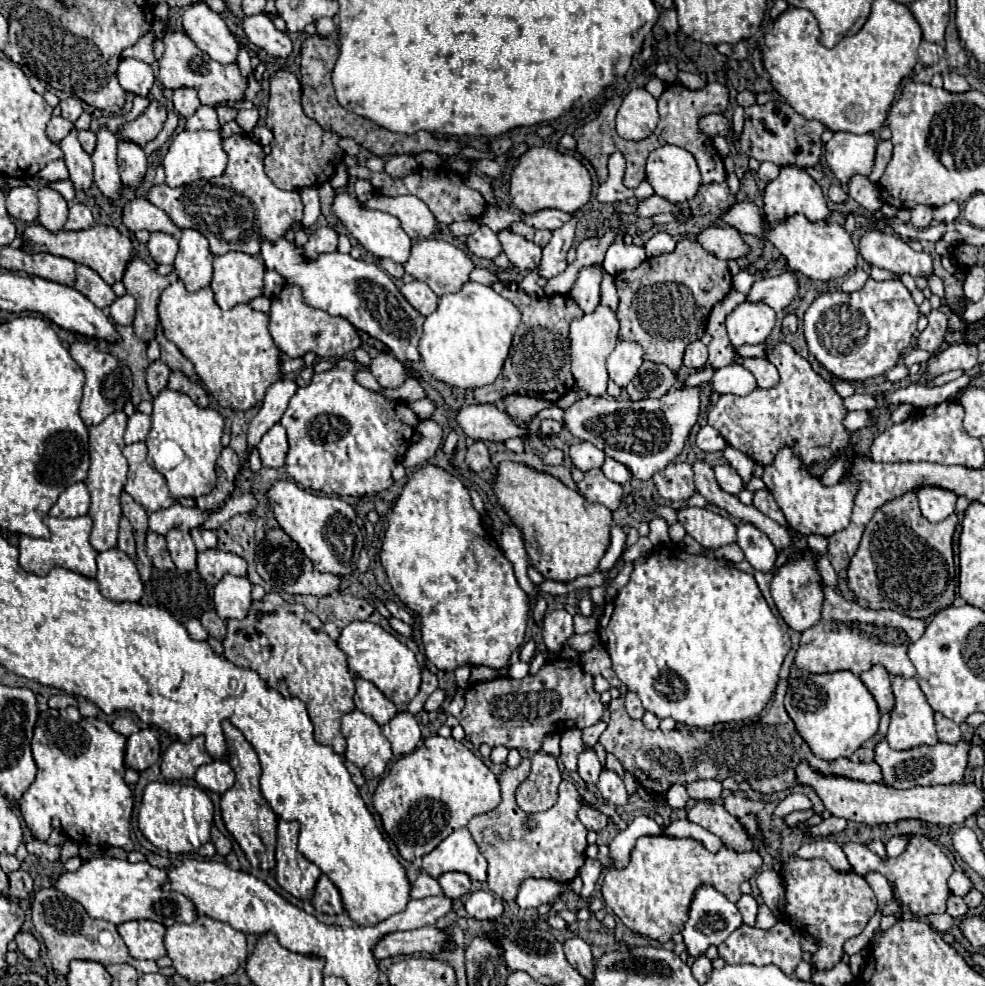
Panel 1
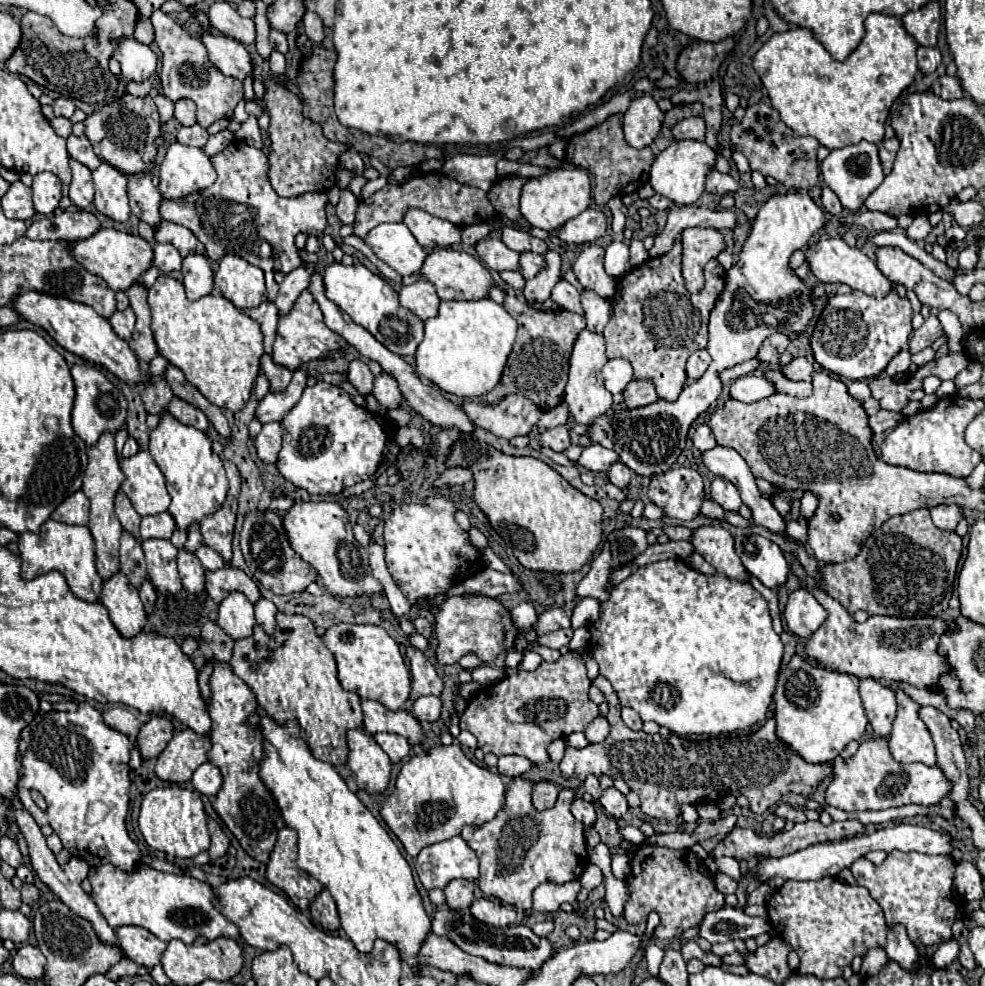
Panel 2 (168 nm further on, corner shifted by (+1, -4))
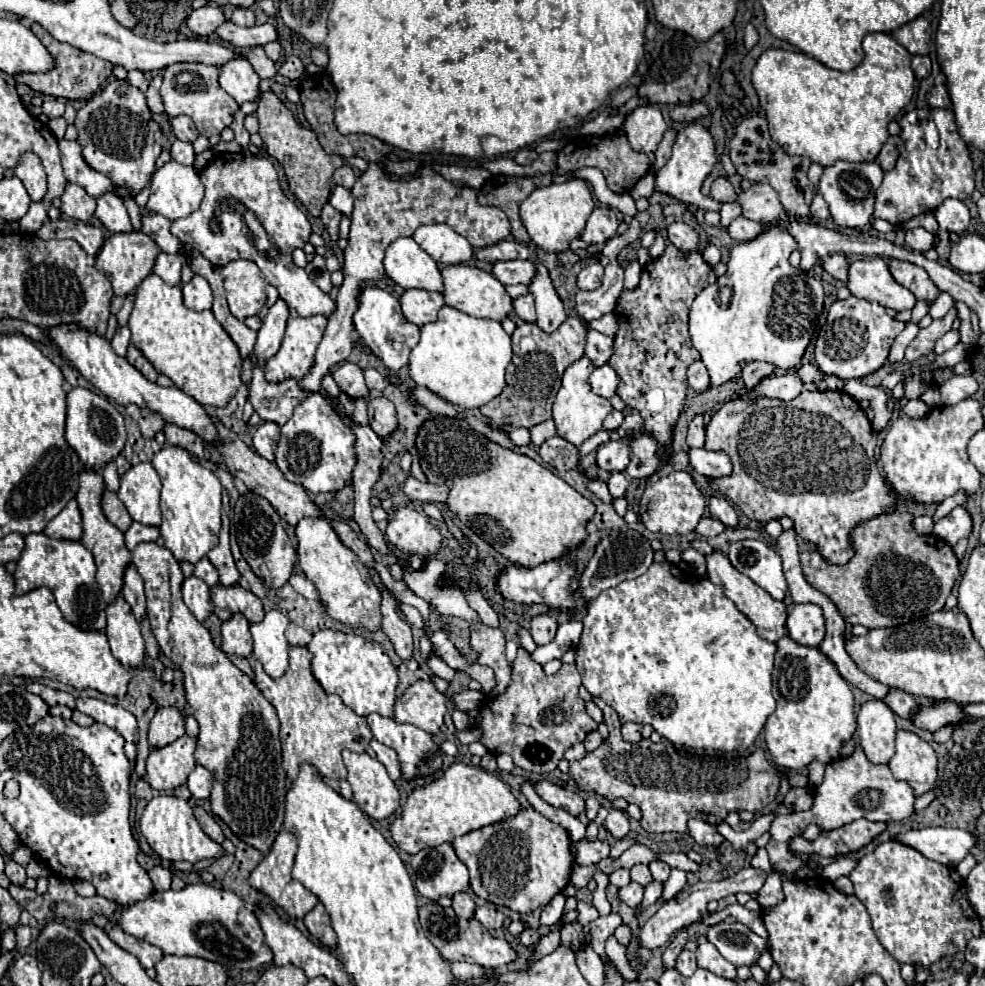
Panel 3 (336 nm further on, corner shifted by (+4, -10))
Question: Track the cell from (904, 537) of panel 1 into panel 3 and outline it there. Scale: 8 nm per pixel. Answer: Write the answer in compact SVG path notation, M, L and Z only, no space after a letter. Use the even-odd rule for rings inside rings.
M890 512L890 514L880 514L866 520L864 524L852 528L850 542L852 542L854 556L844 566L828 564L818 550L802 552L800 564L806 580L816 590L824 592L838 606L842 618L854 626L862 624L866 628L892 628L904 622L924 618L936 610L942 610L946 596L950 594L956 578L960 576L958 560L952 548L946 542L938 542L938 548L934 544L928 544L926 536L920 536L914 532L912 514L908 512Z

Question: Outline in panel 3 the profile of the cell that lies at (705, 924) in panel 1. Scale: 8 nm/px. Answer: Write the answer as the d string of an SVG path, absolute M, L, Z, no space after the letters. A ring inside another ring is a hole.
M718 922L710 928L708 942L712 942L718 952L736 968L756 964L760 954L768 948L768 942L764 938L756 936L748 926L740 922Z

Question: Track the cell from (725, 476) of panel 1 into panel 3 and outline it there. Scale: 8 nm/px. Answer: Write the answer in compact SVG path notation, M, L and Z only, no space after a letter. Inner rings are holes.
M712 496L710 502L708 502L708 510L710 510L712 518L720 520L724 526L734 528L736 522L738 522L736 508L734 508L734 506L724 498L724 496Z

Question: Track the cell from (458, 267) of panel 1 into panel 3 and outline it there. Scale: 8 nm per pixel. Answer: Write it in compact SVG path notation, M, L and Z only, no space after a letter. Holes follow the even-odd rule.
M456 264L456 266L446 266L442 270L442 278L444 278L444 300L448 306L458 308L474 318L490 318L496 322L502 322L504 318L510 316L512 312L512 298L508 296L508 292L504 290L504 286L488 272L476 268L476 266L468 266L468 264Z

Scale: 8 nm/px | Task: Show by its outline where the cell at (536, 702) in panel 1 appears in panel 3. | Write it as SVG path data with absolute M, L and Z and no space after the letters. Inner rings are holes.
M520 646L506 692L496 698L486 698L480 706L482 722L478 726L484 732L480 742L494 754L508 752L514 758L514 764L522 770L534 774L556 770L564 752L598 728L586 714L584 700L578 696L580 684L580 674L574 664L562 664L554 676L546 676L542 666Z

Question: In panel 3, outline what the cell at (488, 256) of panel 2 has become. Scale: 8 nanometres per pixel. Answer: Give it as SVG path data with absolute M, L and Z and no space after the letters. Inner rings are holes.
M508 260L494 264L494 276L506 284L530 284L536 276L536 268L532 260Z

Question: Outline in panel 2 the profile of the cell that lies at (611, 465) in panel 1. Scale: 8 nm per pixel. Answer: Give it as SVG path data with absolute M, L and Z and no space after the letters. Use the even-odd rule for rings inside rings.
M615 462L609 470L607 470L607 478L611 484L619 486L619 488L625 488L629 484L629 478L631 478L631 470L623 464L623 462Z

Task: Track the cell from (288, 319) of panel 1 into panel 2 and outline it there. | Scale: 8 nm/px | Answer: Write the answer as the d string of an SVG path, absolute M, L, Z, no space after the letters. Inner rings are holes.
M303 290L301 296L297 298L297 302L293 304L289 314L281 314L279 316L279 328L277 328L277 338L273 344L273 362L279 366L285 366L289 370L295 370L297 366L309 362L309 360L319 360L329 356L335 350L343 350L347 346L347 342L331 332L325 326L323 320L323 312L319 308L319 304L315 302L315 298L311 296L311 292Z

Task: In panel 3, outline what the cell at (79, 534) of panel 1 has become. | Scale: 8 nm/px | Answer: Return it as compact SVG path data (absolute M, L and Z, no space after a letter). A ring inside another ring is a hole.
M28 534L26 548L18 560L14 572L14 596L22 596L34 588L46 586L52 590L58 608L64 618L80 630L104 632L106 630L106 602L96 584L96 566L92 554L82 546L82 542L54 540L46 534Z

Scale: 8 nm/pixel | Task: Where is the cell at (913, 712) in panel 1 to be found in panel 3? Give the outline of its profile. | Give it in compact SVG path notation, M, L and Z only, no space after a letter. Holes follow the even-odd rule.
M900 730L896 734L896 754L888 768L896 780L904 780L914 790L914 796L922 796L934 788L936 782L936 754L934 748L912 732Z

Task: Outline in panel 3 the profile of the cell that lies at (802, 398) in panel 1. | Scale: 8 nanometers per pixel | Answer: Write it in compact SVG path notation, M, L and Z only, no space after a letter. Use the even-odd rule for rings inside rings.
M804 390L800 396L796 396L790 402L782 402L776 398L754 398L754 400L744 400L744 398L736 398L726 402L710 420L708 428L706 428L706 450L722 450L730 456L732 462L732 474L722 478L722 490L718 490L720 494L724 494L728 500L732 500L750 520L754 522L770 522L770 520L780 520L782 516L788 516L794 522L794 530L798 536L802 536L806 542L812 542L820 554L824 554L824 558L832 564L846 564L852 558L852 548L850 548L850 530L852 526L858 526L860 522L866 522L868 518L886 514L892 510L892 500L898 498L894 492L886 490L886 480L880 476L878 468L876 468L876 460L874 460L874 446L876 446L876 434L872 432L872 424L866 418L864 410L860 408L860 404L848 396L846 392L838 390L838 392L808 392Z

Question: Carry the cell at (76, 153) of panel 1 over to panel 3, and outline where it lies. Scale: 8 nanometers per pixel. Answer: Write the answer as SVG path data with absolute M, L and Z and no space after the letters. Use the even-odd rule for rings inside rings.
M68 184L66 192L62 194L62 214L74 220L88 222L94 216L96 210L96 200L86 194L84 188L76 184Z

